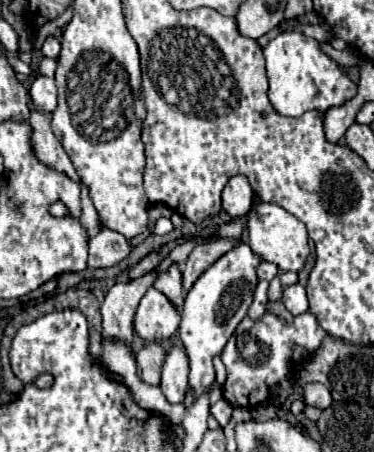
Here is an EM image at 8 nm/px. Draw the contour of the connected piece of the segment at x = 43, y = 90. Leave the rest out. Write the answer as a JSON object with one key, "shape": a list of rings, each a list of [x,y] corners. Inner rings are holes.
{"shape":[[[48,76],[34,78],[28,94],[30,94],[32,104],[34,104],[36,110],[46,112],[46,114],[56,110],[56,84],[54,84],[54,78],[48,78]]]}

